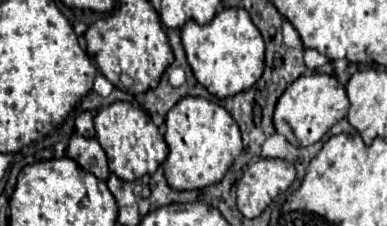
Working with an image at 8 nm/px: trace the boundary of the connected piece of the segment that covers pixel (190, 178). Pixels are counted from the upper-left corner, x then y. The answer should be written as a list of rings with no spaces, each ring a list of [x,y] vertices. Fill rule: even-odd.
[[[186,96],[170,108],[164,140],[170,152],[162,166],[174,190],[196,190],[220,182],[234,158],[242,152],[240,130],[234,118],[222,106],[200,96]]]

